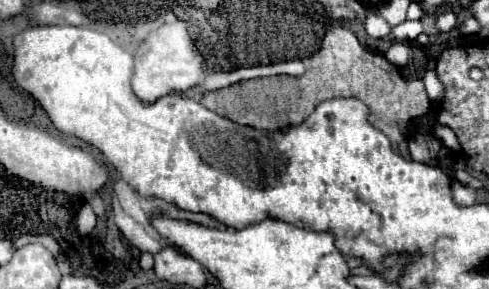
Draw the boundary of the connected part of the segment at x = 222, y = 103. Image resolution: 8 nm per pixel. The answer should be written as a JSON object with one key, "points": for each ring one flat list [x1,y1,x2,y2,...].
{"points":[[333,27,325,33,323,45,319,53,309,59,303,77,275,75,241,81,219,91,203,93,201,103,235,123,273,131,305,121,321,101,335,97,355,97,363,101,369,107,369,123,393,141,395,151,397,143,409,135,407,123,431,109,423,79,405,79,401,71,385,59,385,55,361,47,357,37,345,27]]}

